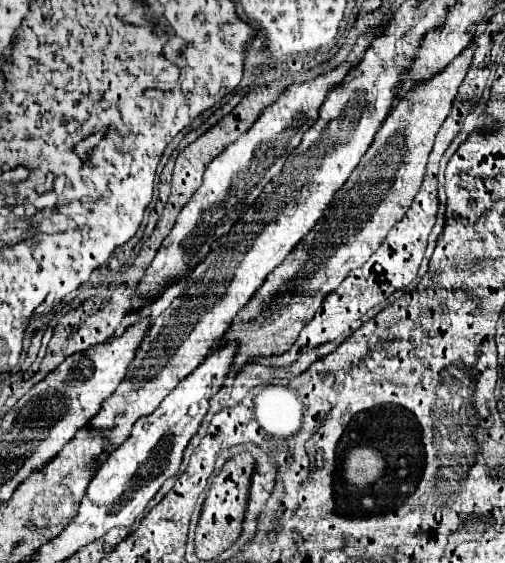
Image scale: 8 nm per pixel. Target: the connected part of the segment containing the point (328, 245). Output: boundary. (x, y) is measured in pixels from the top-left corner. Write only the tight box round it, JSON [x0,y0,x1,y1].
[221,45,475,369]

